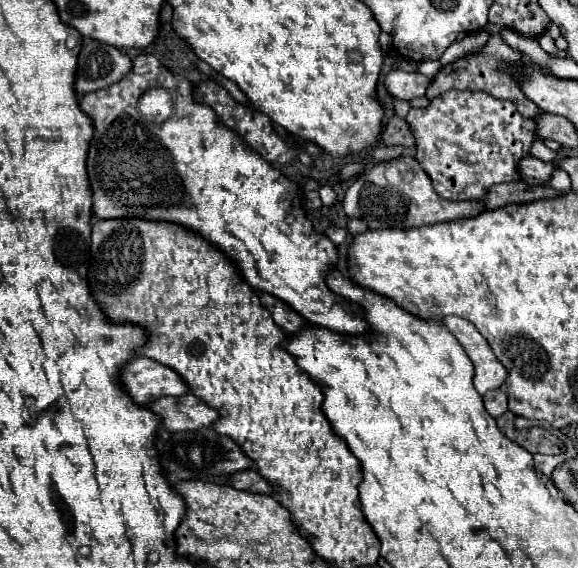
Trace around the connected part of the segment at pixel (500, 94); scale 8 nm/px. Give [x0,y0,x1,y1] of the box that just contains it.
[426,34,542,118]

